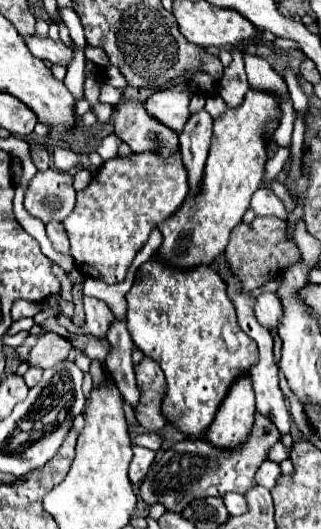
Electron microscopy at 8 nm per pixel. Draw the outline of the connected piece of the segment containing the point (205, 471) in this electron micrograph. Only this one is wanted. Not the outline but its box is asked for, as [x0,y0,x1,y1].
[140,415,278,513]

